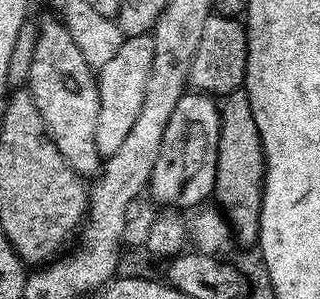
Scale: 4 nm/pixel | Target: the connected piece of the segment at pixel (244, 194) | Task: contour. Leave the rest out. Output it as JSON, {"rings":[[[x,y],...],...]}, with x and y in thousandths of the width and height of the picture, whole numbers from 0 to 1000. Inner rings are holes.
{"rings":[[[769,304],[700,324],[688,365],[681,548],[672,585],[669,666],[709,726],[725,773],[766,816],[794,819],[813,769],[813,689],[822,672],[825,535],[813,448],[788,401]]]}

